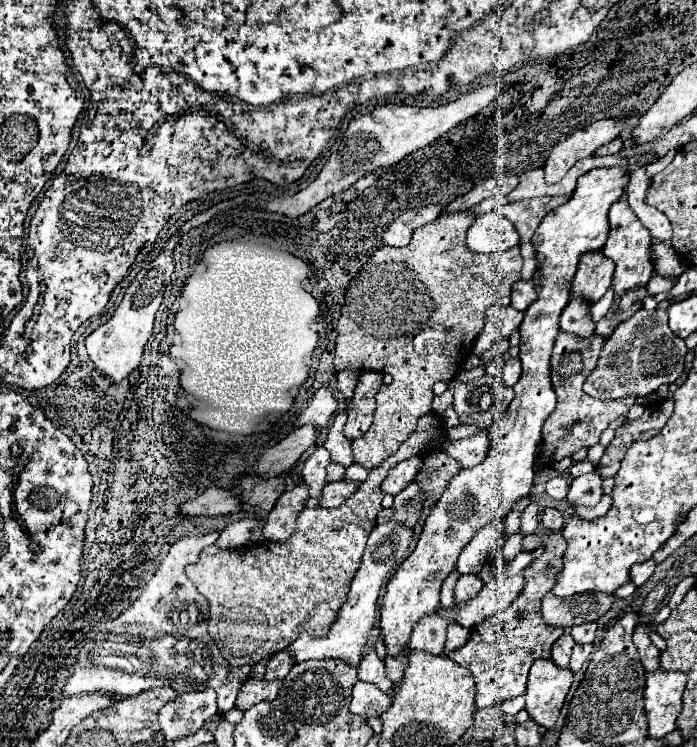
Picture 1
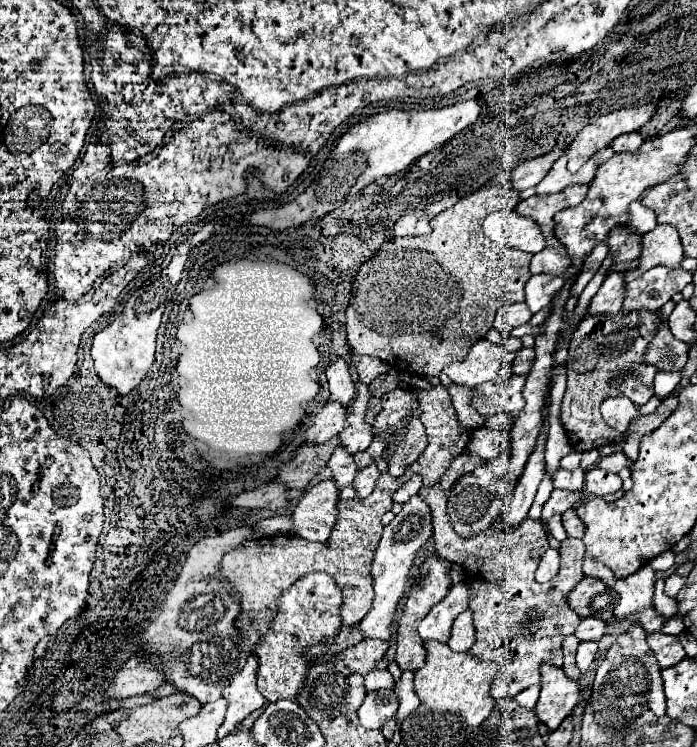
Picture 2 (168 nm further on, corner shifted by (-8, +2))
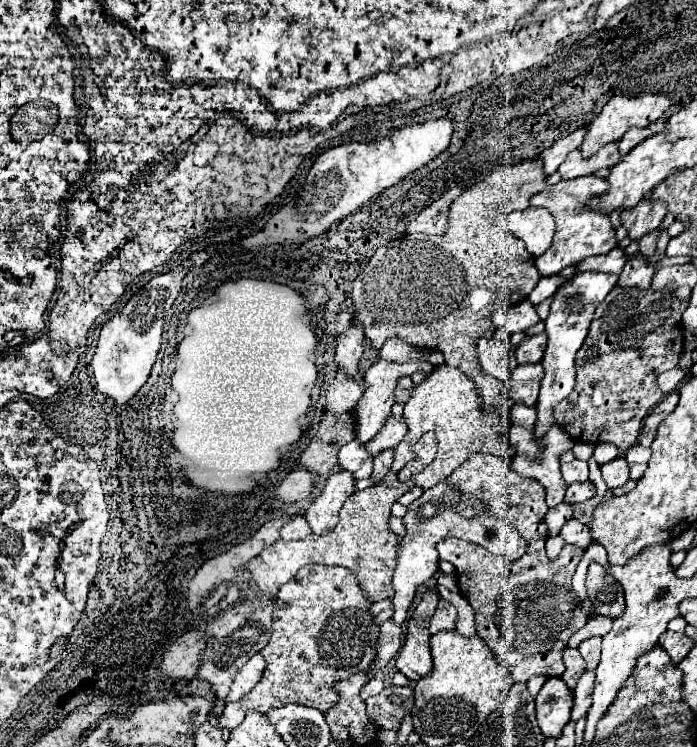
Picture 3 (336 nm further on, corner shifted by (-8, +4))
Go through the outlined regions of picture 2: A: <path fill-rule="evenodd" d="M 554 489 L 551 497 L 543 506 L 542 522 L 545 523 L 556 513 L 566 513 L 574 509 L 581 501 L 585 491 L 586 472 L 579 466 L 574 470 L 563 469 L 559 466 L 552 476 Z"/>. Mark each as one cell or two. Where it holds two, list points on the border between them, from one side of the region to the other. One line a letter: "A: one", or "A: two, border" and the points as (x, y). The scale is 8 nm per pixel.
A: two, border (555, 488), (581, 489), (583, 491)

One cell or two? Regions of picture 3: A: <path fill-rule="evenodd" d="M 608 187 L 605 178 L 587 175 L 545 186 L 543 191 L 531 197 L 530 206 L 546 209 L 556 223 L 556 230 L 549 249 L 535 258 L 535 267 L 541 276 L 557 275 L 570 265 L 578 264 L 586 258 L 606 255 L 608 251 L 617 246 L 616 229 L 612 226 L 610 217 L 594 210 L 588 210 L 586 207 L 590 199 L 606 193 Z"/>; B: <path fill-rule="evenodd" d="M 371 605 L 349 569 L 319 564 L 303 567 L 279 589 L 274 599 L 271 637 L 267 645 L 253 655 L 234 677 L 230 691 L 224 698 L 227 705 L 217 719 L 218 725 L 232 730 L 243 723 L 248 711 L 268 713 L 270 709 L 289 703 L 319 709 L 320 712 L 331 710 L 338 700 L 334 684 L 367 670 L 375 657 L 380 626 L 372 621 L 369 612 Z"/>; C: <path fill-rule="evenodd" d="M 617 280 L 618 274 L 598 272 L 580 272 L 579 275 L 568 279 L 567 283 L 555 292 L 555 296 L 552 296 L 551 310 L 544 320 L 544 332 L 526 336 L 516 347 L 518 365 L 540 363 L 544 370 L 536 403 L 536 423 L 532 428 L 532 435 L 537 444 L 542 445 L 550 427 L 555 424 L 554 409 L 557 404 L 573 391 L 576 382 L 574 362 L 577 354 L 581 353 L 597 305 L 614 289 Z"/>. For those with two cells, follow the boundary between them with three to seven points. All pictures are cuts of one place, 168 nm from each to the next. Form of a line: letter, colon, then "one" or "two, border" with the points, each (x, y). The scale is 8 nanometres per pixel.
A: one
B: two, border (259, 652), (265, 661), (260, 678), (240, 698), (227, 704)
C: two, border (544, 332), (546, 343), (540, 362)

